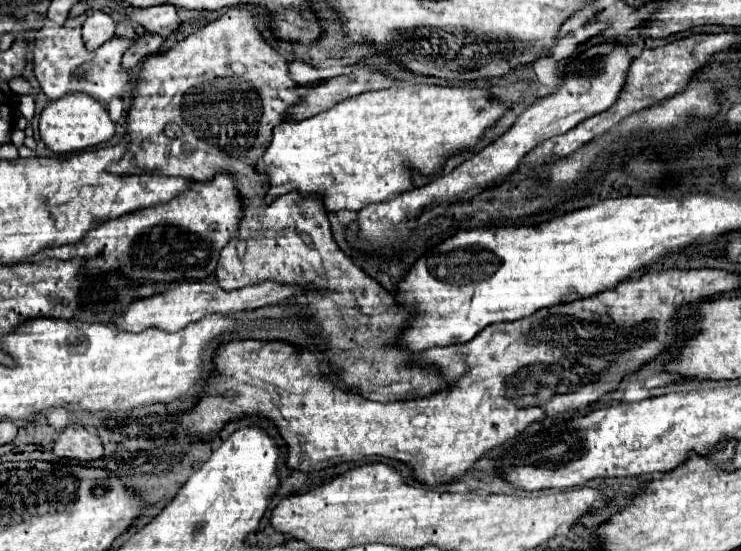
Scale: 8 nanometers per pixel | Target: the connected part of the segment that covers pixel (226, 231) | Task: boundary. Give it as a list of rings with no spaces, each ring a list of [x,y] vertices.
[[[220,173],[216,181],[208,185],[196,183],[192,189],[180,193],[180,197],[168,201],[168,205],[156,205],[156,209],[142,209],[140,213],[126,213],[108,225],[96,225],[92,233],[86,233],[82,241],[64,245],[64,247],[48,247],[20,261],[40,261],[46,257],[60,259],[84,259],[84,273],[112,273],[112,269],[120,269],[124,277],[136,283],[172,283],[172,281],[200,281],[216,271],[220,249],[236,235],[236,225],[240,225],[240,193],[236,193],[234,177],[228,173]]]

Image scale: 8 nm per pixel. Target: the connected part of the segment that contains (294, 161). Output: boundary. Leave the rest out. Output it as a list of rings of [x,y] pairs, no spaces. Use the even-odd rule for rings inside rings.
[[[392,85],[388,89],[350,97],[300,123],[276,125],[272,145],[266,149],[264,159],[258,161],[256,171],[266,173],[270,179],[268,203],[280,195],[296,191],[302,197],[320,197],[328,211],[360,211],[370,203],[382,203],[412,189],[412,171],[408,165],[422,175],[440,171],[446,155],[474,147],[484,131],[492,127],[506,109],[508,105],[494,101],[486,89],[478,87]]]

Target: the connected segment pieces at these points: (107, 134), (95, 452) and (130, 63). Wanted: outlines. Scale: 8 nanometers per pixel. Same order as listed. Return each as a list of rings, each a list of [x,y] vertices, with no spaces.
[[[70,93],[58,101],[52,101],[40,113],[40,137],[54,153],[72,153],[86,147],[94,147],[110,141],[112,135],[114,123],[110,121],[106,107],[94,97],[82,93]]]
[[[70,425],[60,433],[58,441],[54,443],[54,453],[56,457],[78,459],[82,463],[88,463],[100,459],[104,455],[104,449],[96,433],[88,431],[82,425]]]
[[[142,35],[142,37],[138,37],[138,39],[126,49],[126,53],[124,53],[124,57],[122,57],[122,67],[128,69],[128,71],[134,69],[134,67],[140,65],[146,57],[158,53],[160,47],[162,47],[162,43],[164,43],[164,37],[160,37],[160,35]]]

